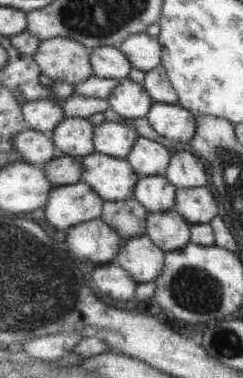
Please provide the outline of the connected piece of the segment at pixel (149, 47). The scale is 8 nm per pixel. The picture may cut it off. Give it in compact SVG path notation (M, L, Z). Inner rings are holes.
M145 33L131 34L120 43L119 48L130 66L145 74L161 65L160 43Z

